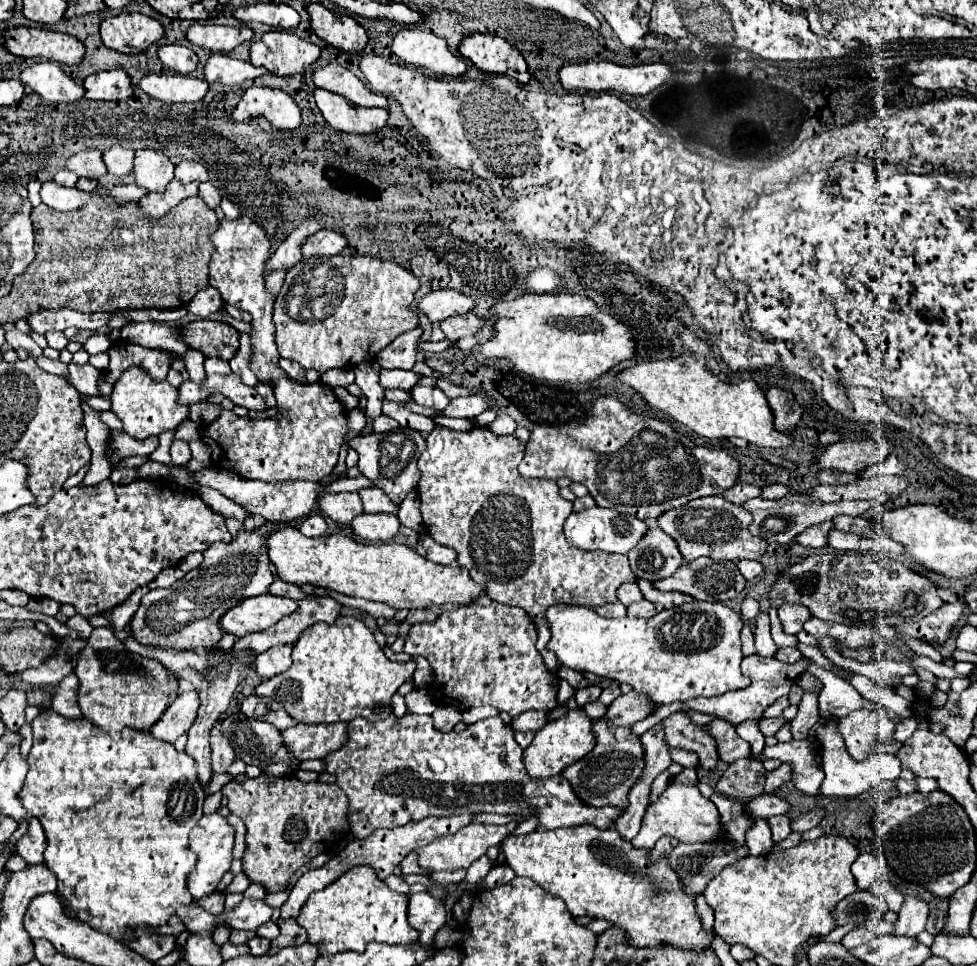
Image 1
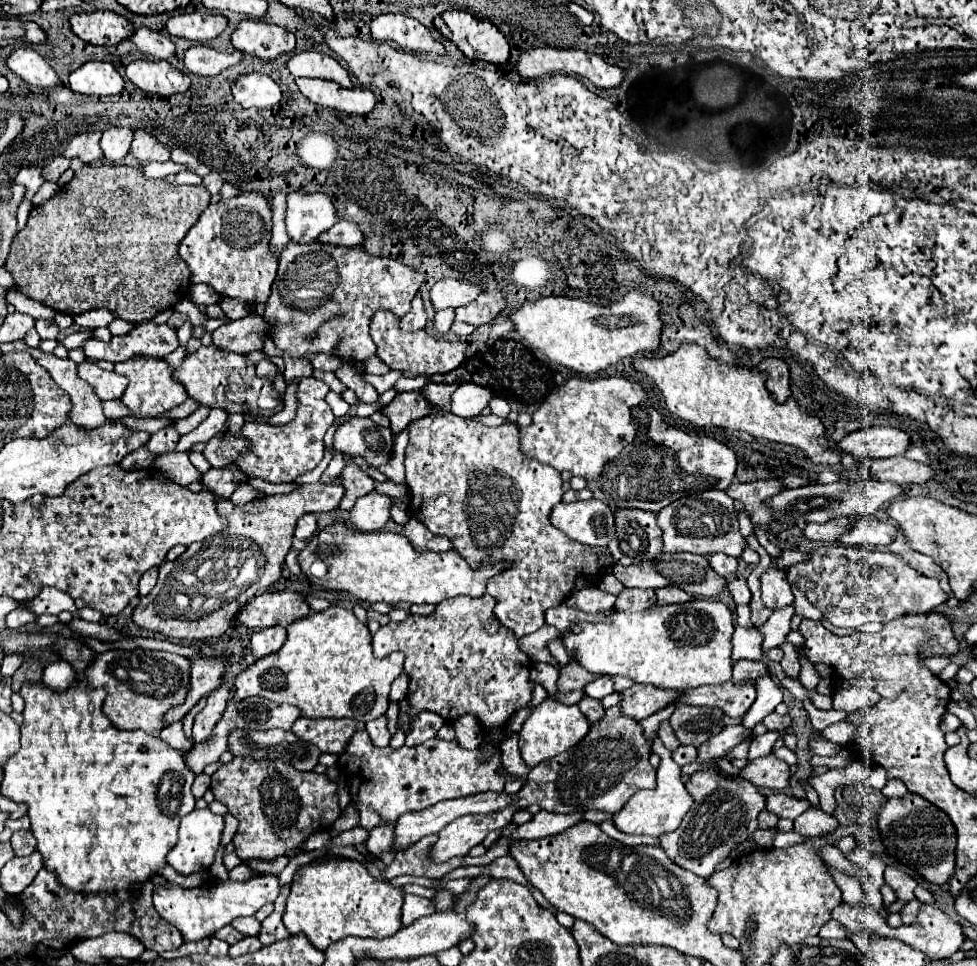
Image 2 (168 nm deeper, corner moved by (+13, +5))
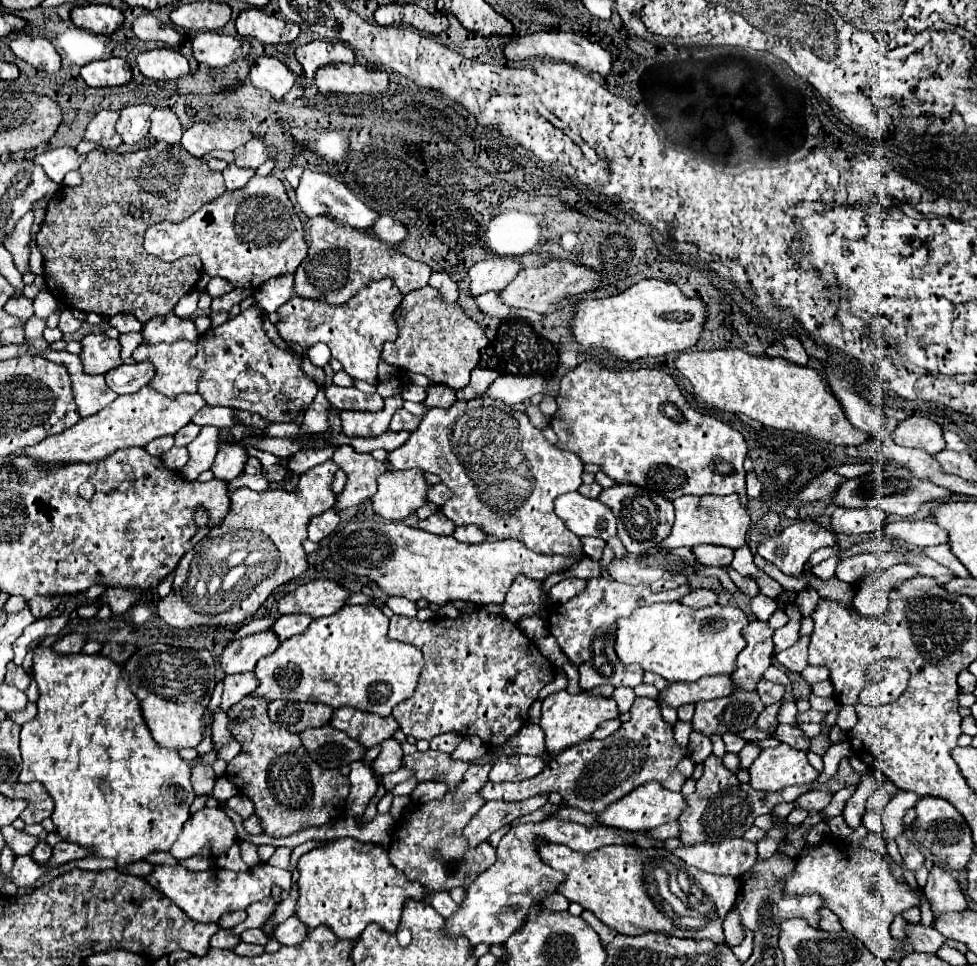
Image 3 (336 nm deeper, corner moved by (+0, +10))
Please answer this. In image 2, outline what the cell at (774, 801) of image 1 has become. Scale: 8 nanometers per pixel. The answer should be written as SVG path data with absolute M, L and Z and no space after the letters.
M773 793L773 795L765 797L765 809L779 815L779 817L795 819L803 811L809 809L809 801L807 799L795 799L795 797L789 797L785 793Z

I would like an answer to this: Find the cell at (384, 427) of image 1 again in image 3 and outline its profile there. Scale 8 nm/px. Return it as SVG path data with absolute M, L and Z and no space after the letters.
M400 408L400 410L396 410L396 412L394 412L394 416L392 416L392 422L390 422L390 426L388 426L388 428L390 428L392 432L400 432L400 430L414 432L418 424L420 424L420 418L412 416L408 410Z

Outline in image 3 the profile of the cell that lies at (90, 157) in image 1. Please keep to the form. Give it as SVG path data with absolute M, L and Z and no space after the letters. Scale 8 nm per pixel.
M100 110L94 116L94 120L88 124L84 140L94 140L102 148L116 148L116 146L120 146L122 138L120 138L120 134L114 128L118 116L120 116L118 110Z

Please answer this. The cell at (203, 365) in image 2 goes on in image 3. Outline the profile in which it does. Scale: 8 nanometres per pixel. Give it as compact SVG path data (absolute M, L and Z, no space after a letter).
M250 306L250 308L242 310L236 318L230 318L230 320L226 320L224 324L206 330L206 332L198 338L198 354L192 358L192 366L204 370L204 376L200 378L200 384L198 384L198 392L200 392L200 394L204 396L204 400L206 400L208 404L212 404L212 406L228 406L228 408L238 408L238 410L256 412L256 414L260 414L260 416L262 416L264 420L268 420L268 422L292 422L292 420L296 420L300 414L304 414L306 408L312 404L312 400L314 400L314 396L316 396L316 392L318 392L318 384L316 384L316 380L312 380L310 376L306 376L306 374L302 372L302 356L300 356L300 354L294 354L290 348L278 348L278 346L266 336L266 332L264 332L264 328L262 328L264 314L266 314L266 312L264 312L262 308L254 310L254 306Z

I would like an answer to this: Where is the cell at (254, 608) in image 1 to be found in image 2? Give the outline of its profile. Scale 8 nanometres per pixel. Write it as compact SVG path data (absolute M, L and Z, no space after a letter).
M269 591L253 597L243 605L239 615L235 615L235 623L249 629L265 629L273 625L287 627L295 619L301 619L309 613L309 605L303 595L293 591Z

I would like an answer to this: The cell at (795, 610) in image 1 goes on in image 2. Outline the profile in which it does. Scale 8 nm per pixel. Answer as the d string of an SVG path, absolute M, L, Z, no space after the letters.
M769 567L767 573L761 575L761 597L763 597L763 605L773 611L793 603L791 587L785 581L785 571Z

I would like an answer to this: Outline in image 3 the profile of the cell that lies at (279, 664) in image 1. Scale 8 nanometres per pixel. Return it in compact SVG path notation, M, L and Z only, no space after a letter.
M284 614L276 620L272 630L276 632L276 636L280 640L288 640L288 638L304 632L310 622L312 622L312 618L308 618L308 614Z

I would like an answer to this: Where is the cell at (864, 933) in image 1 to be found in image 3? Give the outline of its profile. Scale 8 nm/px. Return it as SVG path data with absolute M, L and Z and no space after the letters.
M820 908L818 928L824 930L824 932L840 932L842 930L842 924L840 924L840 920L828 908Z

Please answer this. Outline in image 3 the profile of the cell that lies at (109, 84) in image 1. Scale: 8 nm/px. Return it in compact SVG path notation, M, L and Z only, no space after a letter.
M108 58L86 64L80 76L88 86L122 86L132 78L132 72L126 60Z

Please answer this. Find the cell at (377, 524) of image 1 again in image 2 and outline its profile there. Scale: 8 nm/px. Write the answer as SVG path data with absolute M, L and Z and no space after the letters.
M371 491L369 495L357 499L355 507L351 509L349 521L359 531L379 531L389 521L389 507L391 497Z

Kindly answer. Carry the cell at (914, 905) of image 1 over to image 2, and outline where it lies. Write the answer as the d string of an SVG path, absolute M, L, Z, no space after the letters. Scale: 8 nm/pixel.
M887 867L885 869L885 883L895 891L897 899L903 901L903 905L907 905L909 901L915 899L915 893L913 891L915 891L917 883L907 873L903 873L899 869L893 869L893 867Z

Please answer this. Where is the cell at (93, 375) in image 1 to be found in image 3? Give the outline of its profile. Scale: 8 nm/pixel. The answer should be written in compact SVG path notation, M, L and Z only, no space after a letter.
M138 362L138 364L122 364L118 368L112 368L106 372L108 388L116 394L134 394L140 388L148 386L154 378L154 366L150 362Z

